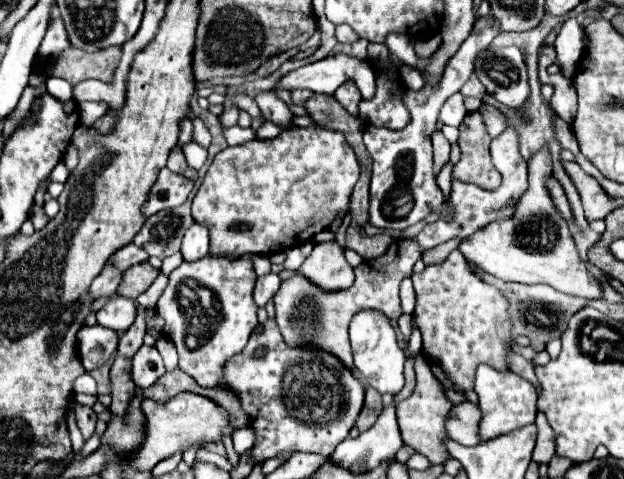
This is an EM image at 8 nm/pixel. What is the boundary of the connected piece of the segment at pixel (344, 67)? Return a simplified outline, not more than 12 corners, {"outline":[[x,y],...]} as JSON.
{"outline":[[335,54],[281,78],[285,90],[333,94],[355,80],[355,56]]}

